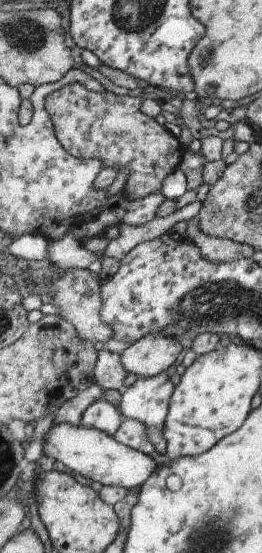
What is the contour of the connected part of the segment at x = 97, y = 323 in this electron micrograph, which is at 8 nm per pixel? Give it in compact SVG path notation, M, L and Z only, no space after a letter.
M63 269L64 271L56 278L51 279L47 284L47 293L50 294L50 302L56 306L67 322L70 322L81 338L91 341L93 344L97 341L107 342L114 338L114 328L107 324L100 315L102 307L102 296L100 288L106 278L103 275L99 277L89 269Z

